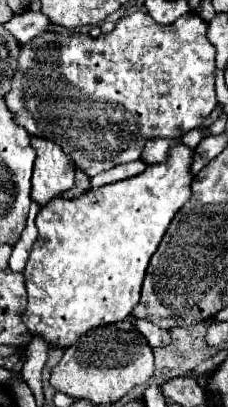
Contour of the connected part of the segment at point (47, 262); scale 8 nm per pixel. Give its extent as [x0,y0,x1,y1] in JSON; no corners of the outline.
[22,145,192,349]

